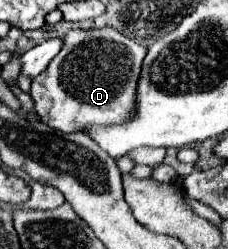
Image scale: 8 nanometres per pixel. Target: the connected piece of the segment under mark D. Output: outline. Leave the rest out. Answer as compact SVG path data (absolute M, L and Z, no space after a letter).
M113 28L101 30L69 30L61 52L51 60L47 70L31 82L31 98L35 112L41 122L61 132L79 132L85 130L85 124L119 124L133 112L133 92L137 88L137 76L141 72L141 62L147 48L135 40L119 34Z

